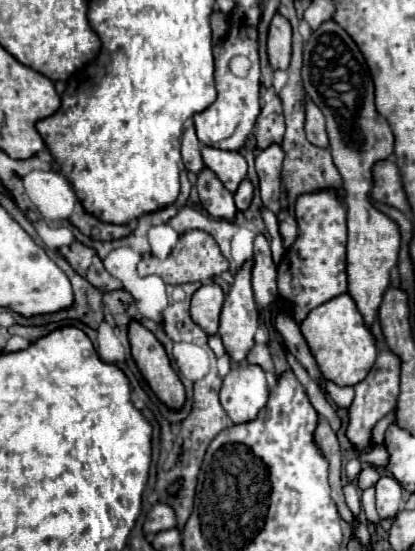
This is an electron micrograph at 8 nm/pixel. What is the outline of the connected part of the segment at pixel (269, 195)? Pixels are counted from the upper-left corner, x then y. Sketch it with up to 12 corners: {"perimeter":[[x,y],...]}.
{"perimeter":[[279,144],[255,156],[263,204],[275,214],[281,210]]}

